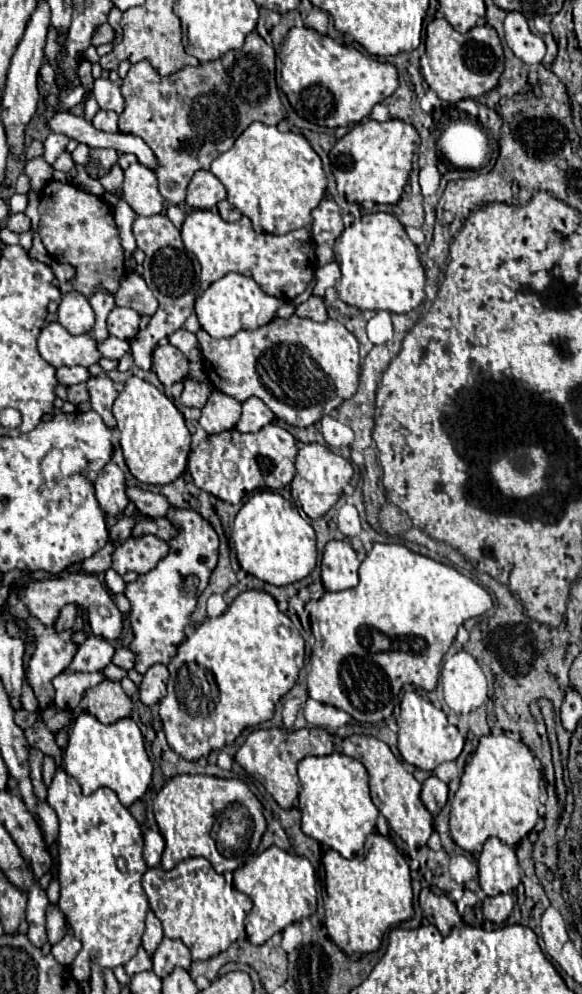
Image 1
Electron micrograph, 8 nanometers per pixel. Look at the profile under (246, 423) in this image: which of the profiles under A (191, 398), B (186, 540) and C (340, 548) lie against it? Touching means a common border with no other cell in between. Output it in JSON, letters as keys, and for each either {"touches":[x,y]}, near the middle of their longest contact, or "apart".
{"A":"apart","B":"apart","C":"apart"}

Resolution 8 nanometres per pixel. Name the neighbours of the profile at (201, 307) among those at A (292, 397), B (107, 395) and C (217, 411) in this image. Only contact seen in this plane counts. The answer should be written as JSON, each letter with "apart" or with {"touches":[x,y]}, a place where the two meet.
{"A":{"touches":[237,331]},"B":"apart","C":"apart"}

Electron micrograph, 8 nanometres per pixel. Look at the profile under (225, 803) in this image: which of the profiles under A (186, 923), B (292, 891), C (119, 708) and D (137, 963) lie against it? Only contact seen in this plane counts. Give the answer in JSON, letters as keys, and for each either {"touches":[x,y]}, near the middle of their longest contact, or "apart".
{"A":{"touches":[191,857]},"B":{"touches":[233,870]},"C":"apart","D":"apart"}

